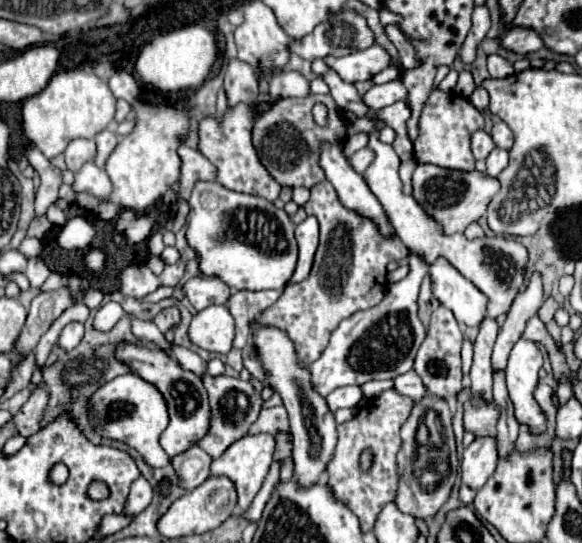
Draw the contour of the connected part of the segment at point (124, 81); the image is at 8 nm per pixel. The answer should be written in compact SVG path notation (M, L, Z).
M118 70L118 72L108 80L108 86L110 86L110 90L112 90L112 94L114 94L116 98L124 98L124 100L128 100L130 104L136 102L136 98L138 98L138 84L136 84L134 78L132 78L128 72L124 72L124 70Z

